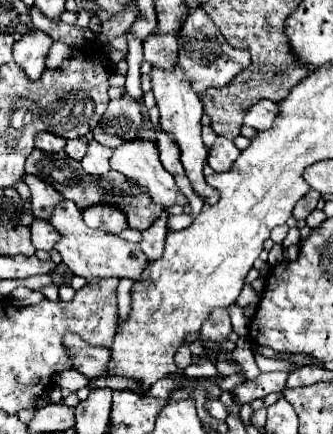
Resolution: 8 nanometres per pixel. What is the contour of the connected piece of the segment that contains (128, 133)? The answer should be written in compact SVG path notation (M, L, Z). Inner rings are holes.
M110 87L108 95L108 109L102 115L102 121L92 129L92 135L100 145L114 149L140 137L140 131L144 129L144 117L140 113L138 101L130 99L124 87Z

